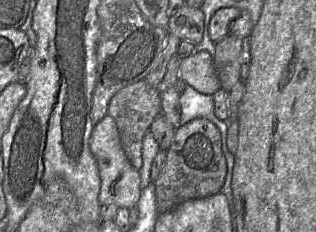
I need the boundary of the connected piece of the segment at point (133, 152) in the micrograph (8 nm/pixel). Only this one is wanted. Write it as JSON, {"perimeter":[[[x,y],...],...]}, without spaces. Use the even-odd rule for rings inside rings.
{"perimeter":[[[143,79],[118,91],[110,100],[108,114],[115,121],[122,147],[134,169],[142,167],[142,142],[154,119],[161,113],[161,96],[158,88],[153,88]]]}

